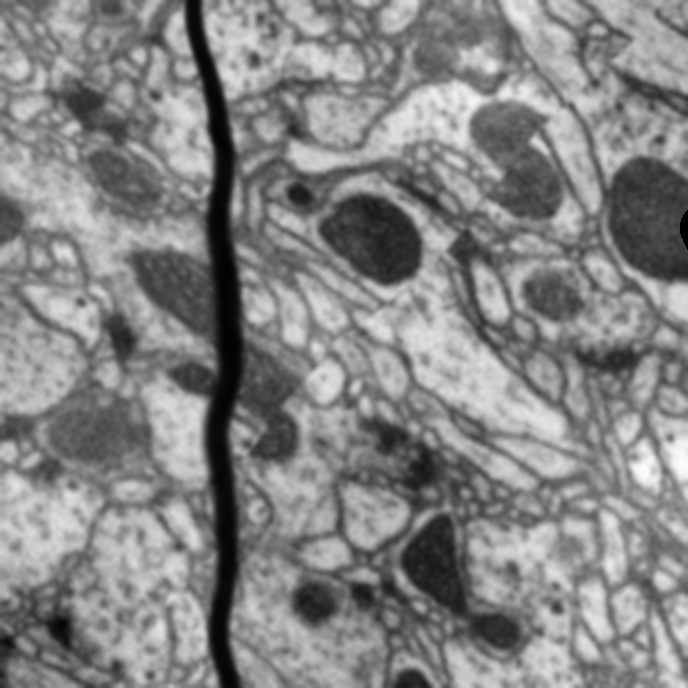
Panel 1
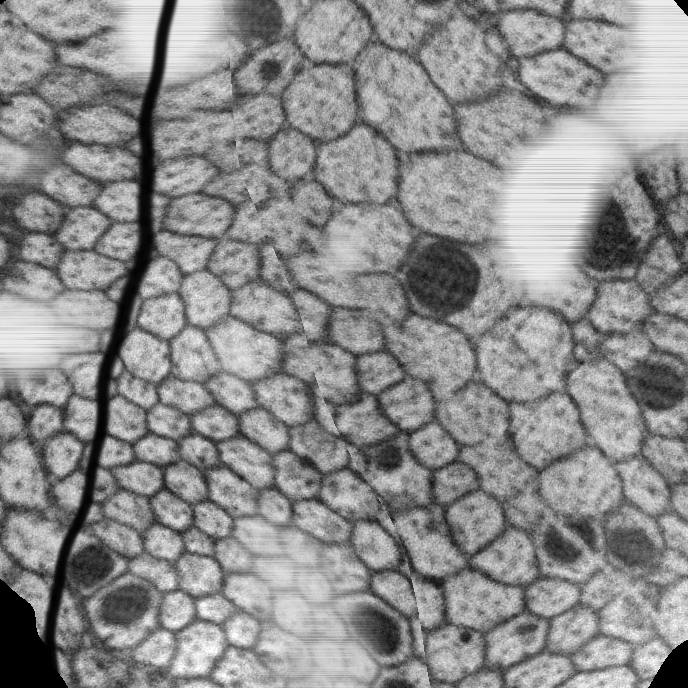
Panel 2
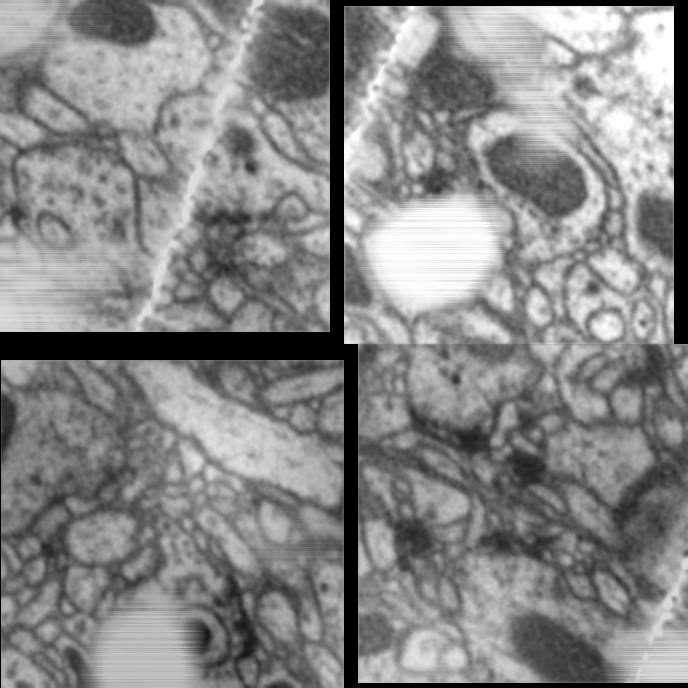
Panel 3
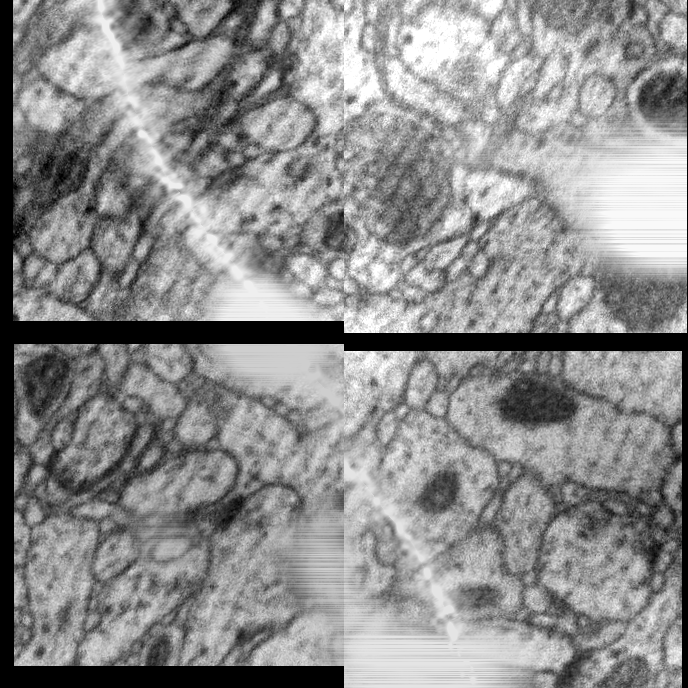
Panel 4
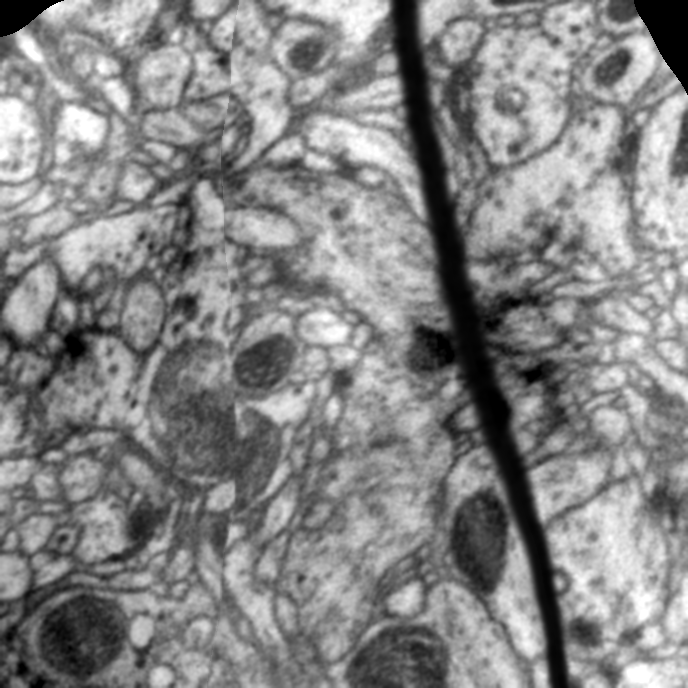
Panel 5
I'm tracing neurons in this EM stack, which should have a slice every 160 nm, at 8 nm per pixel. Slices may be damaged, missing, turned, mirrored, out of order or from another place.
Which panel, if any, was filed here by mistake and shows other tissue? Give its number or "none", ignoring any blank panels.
2

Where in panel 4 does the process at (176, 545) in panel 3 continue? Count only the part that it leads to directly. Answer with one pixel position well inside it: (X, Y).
(135, 603)

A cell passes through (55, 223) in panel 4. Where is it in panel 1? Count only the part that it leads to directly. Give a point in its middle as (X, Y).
(597, 265)

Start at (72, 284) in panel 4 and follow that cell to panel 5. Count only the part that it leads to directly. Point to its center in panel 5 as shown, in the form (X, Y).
(216, 74)

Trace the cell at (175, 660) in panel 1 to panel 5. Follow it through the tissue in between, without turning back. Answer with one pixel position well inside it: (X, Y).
(539, 493)

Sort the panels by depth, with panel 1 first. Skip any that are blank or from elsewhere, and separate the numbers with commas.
1, 3, 5, 4

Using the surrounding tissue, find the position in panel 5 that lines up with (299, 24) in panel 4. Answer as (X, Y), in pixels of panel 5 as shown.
(47, 359)

